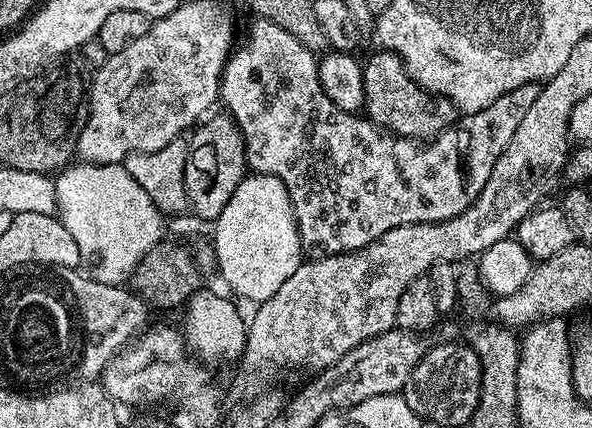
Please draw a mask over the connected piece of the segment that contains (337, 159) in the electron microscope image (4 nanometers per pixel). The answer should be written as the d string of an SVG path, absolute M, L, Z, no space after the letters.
M257 18L252 22L254 24L250 26L245 41L242 44L240 41L232 49L229 59L225 62L225 68L221 71L219 100L222 105L225 103L224 111L233 117L233 121L239 126L239 130L243 134L246 165L254 173L274 176L283 182L283 186L287 186L289 197L293 203L293 213L297 219L301 247L306 253L317 256L340 256L346 252L354 252L360 248L366 248L368 244L375 242L383 234L387 234L387 230L395 230L399 226L407 226L408 224L436 224L439 220L450 220L452 216L461 214L463 210L473 204L473 199L476 196L481 195L483 186L487 186L487 178L491 178L499 154L511 142L511 134L515 134L519 122L523 122L523 114L527 114L527 110L531 110L531 102L535 102L539 91L537 84L524 84L499 98L495 98L495 102L491 102L491 106L487 106L470 116L462 115L457 123L451 125L447 131L434 136L428 142L406 140L403 136L394 136L392 132L378 128L368 118L339 110L339 106L335 106L335 102L331 102L331 98L327 98L327 94L323 94L323 86L319 82L319 74L317 73L318 57L314 53L308 52L299 42L295 42L295 38L291 38L291 34L287 34L287 30L279 30L279 26L275 26L271 21Z

